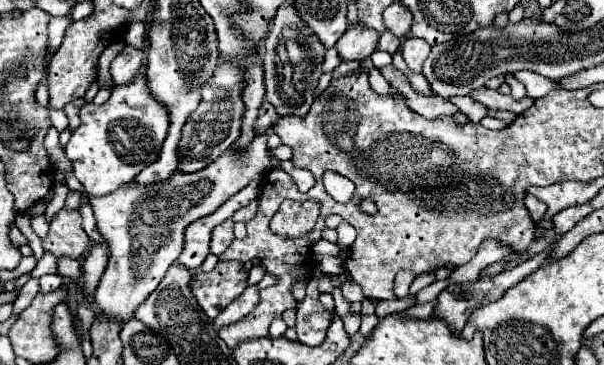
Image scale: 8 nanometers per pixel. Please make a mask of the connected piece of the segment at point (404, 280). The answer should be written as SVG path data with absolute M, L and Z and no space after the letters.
M399 272L399 274L395 276L393 292L395 292L397 298L407 298L407 296L409 296L409 286L411 286L413 278L415 278L415 274L411 274L411 272Z

